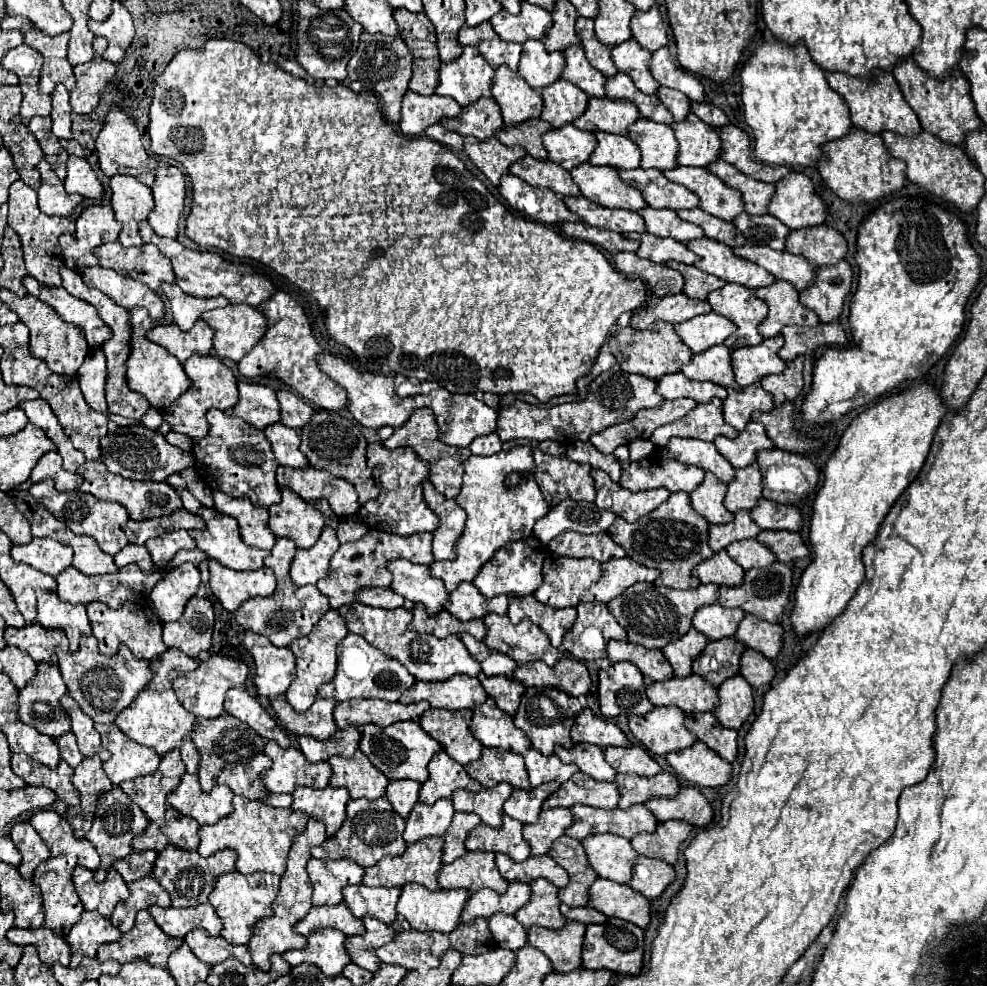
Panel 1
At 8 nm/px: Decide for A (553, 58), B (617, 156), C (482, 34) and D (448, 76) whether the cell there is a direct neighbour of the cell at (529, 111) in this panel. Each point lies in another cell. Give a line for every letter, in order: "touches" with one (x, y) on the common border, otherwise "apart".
A: touches (527, 82)
B: apart
C: touches (507, 67)
D: touches (491, 83)

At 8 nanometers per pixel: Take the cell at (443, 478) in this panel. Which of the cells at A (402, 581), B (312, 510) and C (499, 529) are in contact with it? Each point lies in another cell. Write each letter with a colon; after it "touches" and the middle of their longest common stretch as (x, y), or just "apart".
A: apart
B: apart
C: touches (462, 475)

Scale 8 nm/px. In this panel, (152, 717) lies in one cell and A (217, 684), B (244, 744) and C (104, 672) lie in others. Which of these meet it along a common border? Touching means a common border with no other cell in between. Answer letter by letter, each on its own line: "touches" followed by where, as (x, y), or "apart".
A: touches (177, 696)
B: touches (195, 746)
C: touches (137, 692)

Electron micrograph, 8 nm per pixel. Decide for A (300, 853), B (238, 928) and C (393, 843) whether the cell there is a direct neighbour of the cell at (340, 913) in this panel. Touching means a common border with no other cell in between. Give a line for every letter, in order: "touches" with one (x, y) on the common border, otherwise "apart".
A: touches (297, 922)
B: apart
C: apart

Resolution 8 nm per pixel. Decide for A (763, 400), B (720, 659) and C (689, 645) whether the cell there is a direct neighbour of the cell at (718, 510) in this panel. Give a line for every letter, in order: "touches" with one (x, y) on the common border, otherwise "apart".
A: apart
B: apart
C: apart

